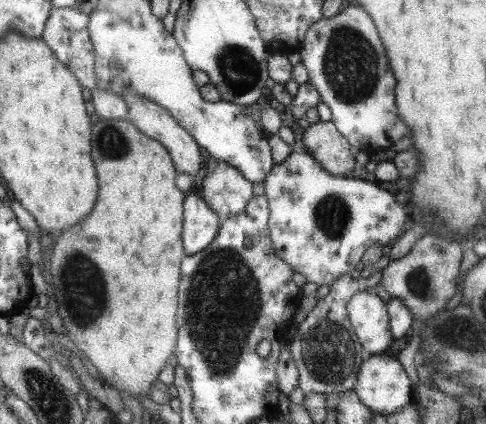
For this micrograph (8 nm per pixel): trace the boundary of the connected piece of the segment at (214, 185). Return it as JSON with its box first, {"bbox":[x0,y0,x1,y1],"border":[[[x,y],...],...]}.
{"bbox":[200,156,253,222],"border":[[[211,156],[207,159],[205,167],[207,167],[207,174],[203,177],[200,189],[203,192],[200,195],[205,199],[207,205],[219,214],[221,222],[243,213],[247,203],[253,198],[253,183],[245,178],[242,171],[222,160],[215,160]]]}

